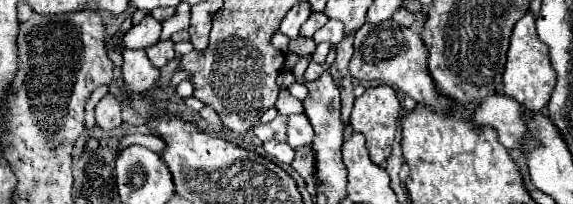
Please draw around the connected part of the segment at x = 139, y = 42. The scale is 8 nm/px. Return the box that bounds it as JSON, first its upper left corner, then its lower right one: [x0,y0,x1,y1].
[124,17,160,49]

